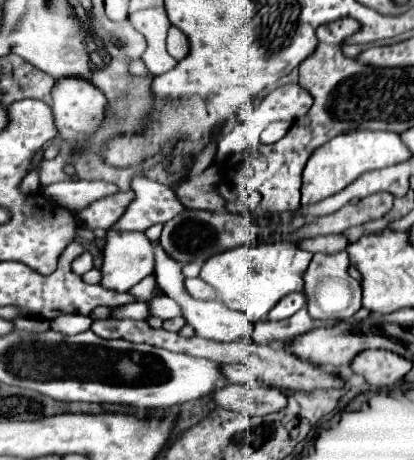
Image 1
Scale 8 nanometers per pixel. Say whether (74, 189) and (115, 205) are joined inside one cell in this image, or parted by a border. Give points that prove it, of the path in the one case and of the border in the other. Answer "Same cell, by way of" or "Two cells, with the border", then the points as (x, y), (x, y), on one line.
Two cells, with the border (76, 213), (94, 204), (97, 200), (117, 195), (120, 191)

